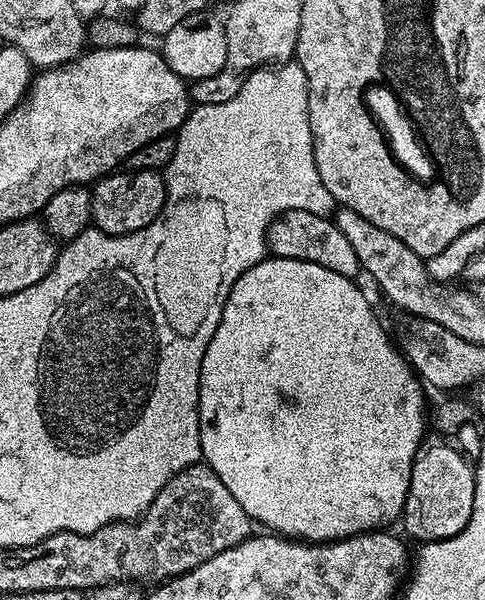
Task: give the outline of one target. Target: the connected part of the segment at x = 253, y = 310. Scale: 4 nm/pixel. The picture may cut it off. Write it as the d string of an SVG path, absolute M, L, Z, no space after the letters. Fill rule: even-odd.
M270 256L269 258L262 259L256 266L252 266L244 274L240 274L236 286L232 286L232 290L228 294L228 302L222 307L220 326L216 326L216 334L212 334L212 342L208 342L208 350L204 350L204 362L200 366L198 421L200 422L202 460L213 470L216 478L220 478L220 482L224 482L224 486L228 486L232 498L236 498L236 502L240 502L240 506L244 506L244 510L250 515L251 521L258 523L259 520L266 527L263 529L269 530L271 533L283 538L293 538L298 542L327 545L335 540L344 540L347 536L361 536L363 532L372 532L381 529L383 526L386 526L389 520L396 519L397 521L403 515L406 494L409 490L410 471L413 468L415 456L420 451L420 445L418 443L422 440L422 431L425 430L426 424L428 428L428 410L426 414L426 408L422 405L423 385L420 383L419 377L412 371L407 357L403 353L402 357L394 349L394 344L390 341L389 334L382 329L381 322L374 317L374 312L370 309L370 304L366 301L365 294L354 283L355 281L351 277L341 276L332 270L324 270L324 266L320 266L316 262L304 262L303 260L280 258L279 256Z

